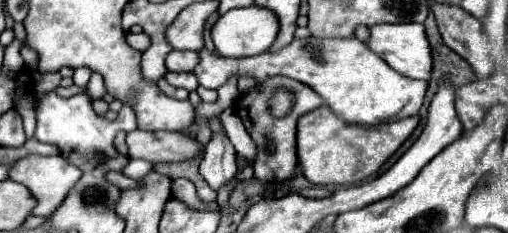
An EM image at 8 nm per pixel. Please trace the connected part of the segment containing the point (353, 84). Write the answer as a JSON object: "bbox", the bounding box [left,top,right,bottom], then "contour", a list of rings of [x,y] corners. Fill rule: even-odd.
{"bbox":[194,39,428,125],"contour":[[[294,39],[286,49],[282,49],[282,53],[260,53],[242,59],[226,59],[214,55],[206,47],[202,47],[198,55],[200,63],[196,65],[194,75],[198,77],[200,85],[208,89],[217,90],[230,77],[250,75],[256,79],[256,83],[262,83],[274,75],[286,75],[310,85],[338,117],[342,117],[346,123],[358,125],[376,125],[386,119],[404,119],[416,115],[428,89],[426,81],[400,75],[358,39]]]}

